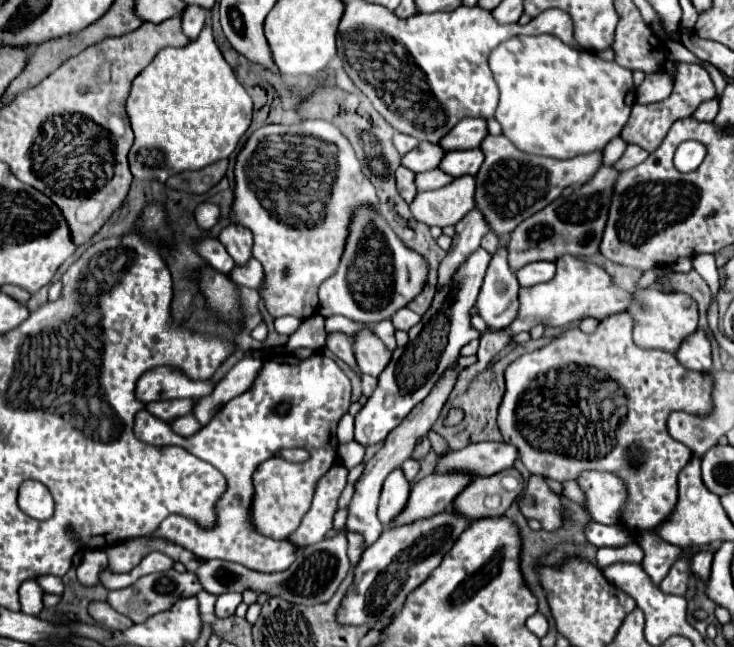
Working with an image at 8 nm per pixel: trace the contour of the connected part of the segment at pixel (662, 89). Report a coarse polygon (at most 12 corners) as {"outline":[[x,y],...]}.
{"outline":[[660,70],[636,90],[638,104],[652,104],[672,92],[670,76]]}

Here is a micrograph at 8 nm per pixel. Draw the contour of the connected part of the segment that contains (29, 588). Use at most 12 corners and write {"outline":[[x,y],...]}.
{"outline":[[34,580],[20,584],[22,612],[42,610],[42,588]]}

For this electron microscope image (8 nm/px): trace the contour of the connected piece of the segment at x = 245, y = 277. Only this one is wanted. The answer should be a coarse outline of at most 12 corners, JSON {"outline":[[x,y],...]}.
{"outline":[[250,258],[234,266],[230,278],[240,286],[260,288],[264,272]]}

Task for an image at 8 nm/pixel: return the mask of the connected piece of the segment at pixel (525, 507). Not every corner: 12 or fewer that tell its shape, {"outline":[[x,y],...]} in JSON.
{"outline":[[542,476],[530,484],[518,504],[526,518],[544,530],[562,526],[560,498]]}

